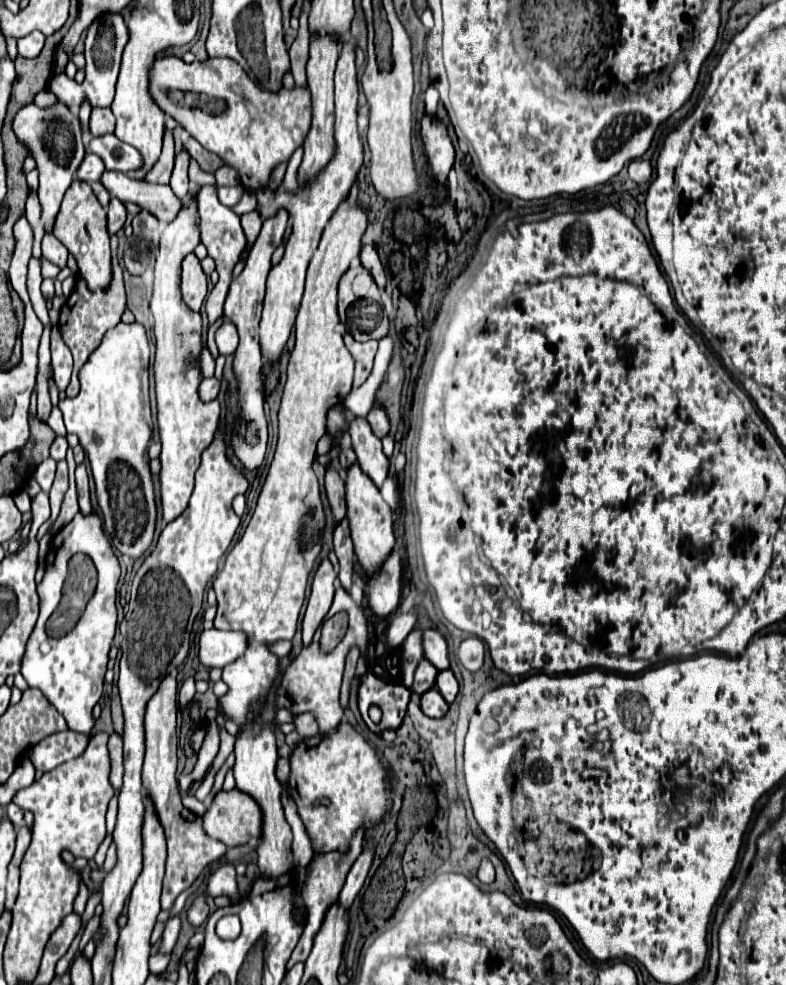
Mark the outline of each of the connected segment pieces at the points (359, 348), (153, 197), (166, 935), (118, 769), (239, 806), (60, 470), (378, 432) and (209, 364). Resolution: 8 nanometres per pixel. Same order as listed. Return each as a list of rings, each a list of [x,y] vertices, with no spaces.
[[[351,335],[345,337],[345,345],[351,351],[355,359],[355,379],[353,379],[353,389],[361,387],[363,381],[369,377],[369,369],[373,367],[373,355],[377,353],[377,341],[367,341],[367,343],[357,343]]]
[[[105,171],[99,181],[109,191],[111,197],[115,197],[123,203],[127,203],[127,201],[137,203],[165,223],[175,219],[179,213],[179,207],[183,205],[173,195],[169,185],[153,185],[147,181],[135,181],[119,171]]]
[[[173,917],[167,921],[167,927],[163,931],[163,937],[161,937],[161,945],[159,945],[159,953],[171,953],[175,941],[177,941],[177,935],[179,935],[179,929],[181,929],[181,919],[179,917]]]
[[[111,735],[109,745],[109,757],[111,757],[111,773],[113,773],[113,789],[121,789],[121,777],[123,777],[123,741],[119,735]]]
[[[237,789],[219,791],[201,819],[205,833],[227,847],[245,845],[261,833],[259,805]]]
[[[59,461],[57,463],[57,477],[53,481],[53,487],[49,491],[49,501],[51,501],[51,521],[57,519],[59,515],[59,507],[63,501],[63,495],[67,491],[67,463]]]
[[[375,403],[375,407],[367,415],[367,421],[369,421],[375,437],[383,439],[389,433],[389,417],[387,417],[387,411],[381,403]]]
[[[203,347],[203,349],[201,349],[201,359],[199,359],[199,367],[201,367],[201,379],[213,377],[213,373],[215,373],[215,361],[213,361],[211,353],[207,351],[207,347]]]

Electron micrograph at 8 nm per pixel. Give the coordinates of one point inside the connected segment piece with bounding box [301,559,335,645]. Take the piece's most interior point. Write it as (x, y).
(322, 588)

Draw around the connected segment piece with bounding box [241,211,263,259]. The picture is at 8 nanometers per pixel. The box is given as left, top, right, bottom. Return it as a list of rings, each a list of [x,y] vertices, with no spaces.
[[[251,211],[251,213],[241,215],[241,227],[243,227],[243,233],[245,233],[245,237],[247,237],[247,247],[245,247],[243,255],[241,255],[241,259],[247,259],[247,253],[249,253],[251,245],[255,243],[257,235],[259,235],[261,223],[263,223],[263,219],[261,219],[261,215],[259,215],[257,211]]]

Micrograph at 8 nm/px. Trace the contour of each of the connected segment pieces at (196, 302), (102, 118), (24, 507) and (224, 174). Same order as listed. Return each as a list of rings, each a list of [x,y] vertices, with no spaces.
[[[189,253],[183,261],[183,275],[181,275],[181,297],[185,299],[191,311],[199,311],[207,295],[207,277],[201,269],[199,259]]]
[[[93,107],[89,129],[93,135],[105,135],[113,133],[113,113],[109,107]]]
[[[21,489],[12,495],[14,502],[21,513],[31,511],[31,498],[25,490]]]
[[[224,165],[215,172],[216,184],[235,186],[239,183],[238,173],[231,167]]]

